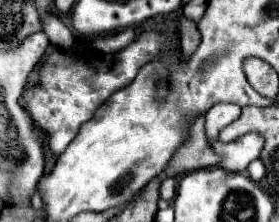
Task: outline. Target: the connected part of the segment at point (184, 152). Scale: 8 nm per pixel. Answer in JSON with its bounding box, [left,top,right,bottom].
[162,115,218,177]

